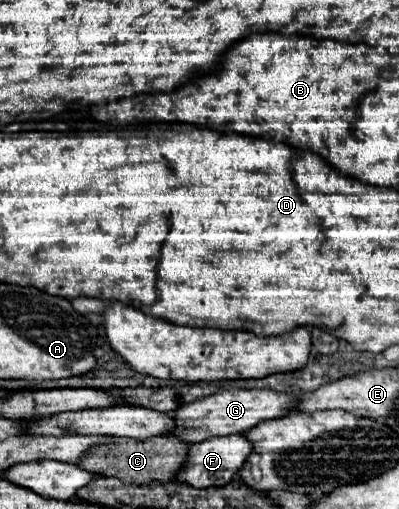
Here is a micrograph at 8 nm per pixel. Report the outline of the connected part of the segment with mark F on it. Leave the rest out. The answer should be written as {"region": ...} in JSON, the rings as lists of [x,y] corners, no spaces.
{"region":[[[243,435],[205,439],[205,441],[193,445],[193,449],[189,451],[189,465],[185,465],[185,471],[177,473],[177,481],[189,483],[199,489],[227,485],[231,481],[231,477],[241,469],[241,465],[249,457],[249,453],[251,453],[251,443]]]}

